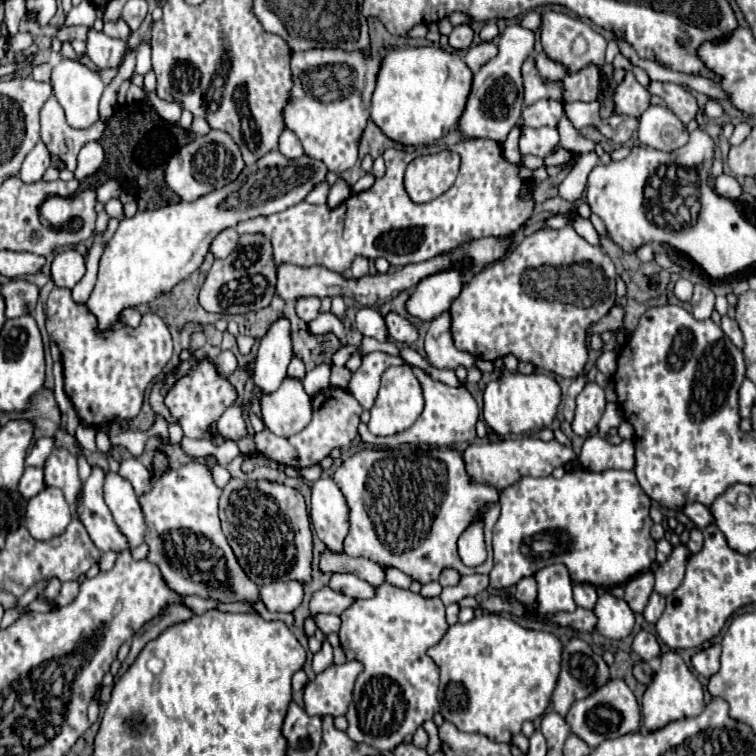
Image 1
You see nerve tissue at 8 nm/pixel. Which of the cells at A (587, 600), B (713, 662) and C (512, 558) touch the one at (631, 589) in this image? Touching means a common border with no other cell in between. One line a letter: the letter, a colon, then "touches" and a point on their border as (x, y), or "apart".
A: apart
B: apart
C: touches (634, 575)

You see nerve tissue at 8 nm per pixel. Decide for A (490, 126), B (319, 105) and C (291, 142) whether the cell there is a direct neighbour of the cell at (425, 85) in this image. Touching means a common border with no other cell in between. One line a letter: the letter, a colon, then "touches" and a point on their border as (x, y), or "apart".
A: touches (466, 101)
B: touches (375, 83)
C: apart

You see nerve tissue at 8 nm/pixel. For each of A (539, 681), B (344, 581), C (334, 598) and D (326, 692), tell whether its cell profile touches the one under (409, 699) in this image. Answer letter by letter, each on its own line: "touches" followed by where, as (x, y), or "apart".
A: touches (436, 667)
B: touches (368, 597)
C: touches (346, 607)
D: touches (354, 681)

